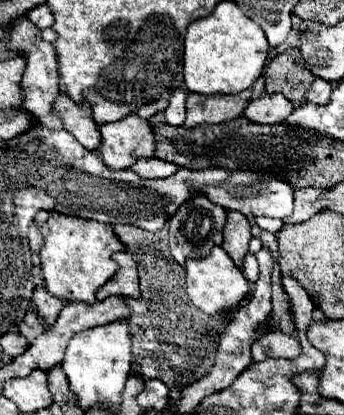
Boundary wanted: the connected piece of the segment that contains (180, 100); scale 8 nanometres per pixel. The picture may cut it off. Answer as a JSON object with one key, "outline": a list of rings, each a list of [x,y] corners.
{"outline":[[[180,87],[180,89],[174,91],[174,95],[172,95],[172,99],[170,99],[170,105],[168,105],[168,109],[164,111],[166,123],[170,123],[170,125],[174,125],[174,127],[184,125],[184,111],[186,111],[184,105],[186,105],[186,91],[184,91],[184,87]]]}

